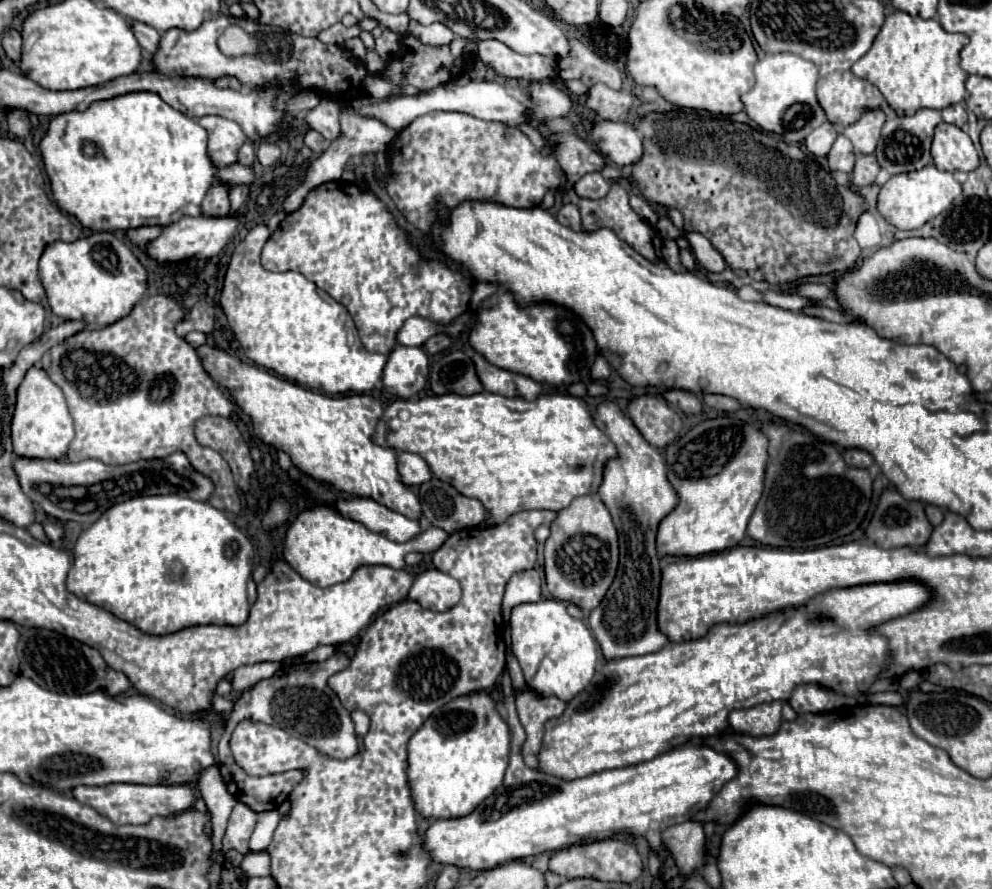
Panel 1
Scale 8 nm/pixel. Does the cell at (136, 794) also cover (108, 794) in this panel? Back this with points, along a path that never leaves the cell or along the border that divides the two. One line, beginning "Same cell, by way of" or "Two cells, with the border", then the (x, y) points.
Same cell, by way of (122, 791)

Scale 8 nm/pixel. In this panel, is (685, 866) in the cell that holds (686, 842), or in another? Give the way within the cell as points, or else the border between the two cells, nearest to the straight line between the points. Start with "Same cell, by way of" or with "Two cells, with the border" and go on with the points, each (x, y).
Same cell, by way of (689, 854)

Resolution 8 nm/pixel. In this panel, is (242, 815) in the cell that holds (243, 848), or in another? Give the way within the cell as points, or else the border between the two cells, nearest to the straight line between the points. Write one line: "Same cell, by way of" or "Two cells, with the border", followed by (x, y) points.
Same cell, by way of (238, 845)

